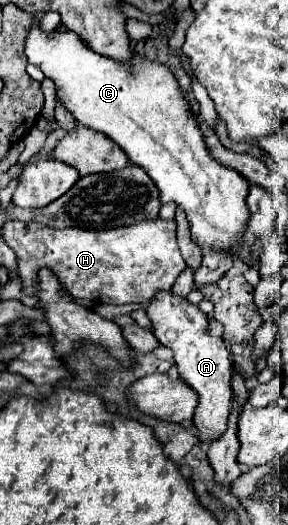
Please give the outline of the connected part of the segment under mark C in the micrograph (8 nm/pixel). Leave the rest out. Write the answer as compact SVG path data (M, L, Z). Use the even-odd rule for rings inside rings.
M35 25L31 27L31 33L27 37L27 59L55 81L63 105L75 115L81 125L87 125L111 137L127 153L131 163L143 167L149 173L149 177L161 191L163 203L175 201L179 207L185 209L191 223L193 241L199 247L233 251L233 245L245 231L245 223L249 219L249 209L245 205L249 183L237 171L221 167L219 161L213 161L207 155L207 147L189 111L189 105L181 97L173 73L165 65L147 61L139 55L133 57L133 63L121 65L87 49L75 33L43 33Z

